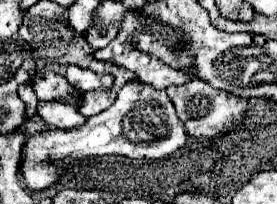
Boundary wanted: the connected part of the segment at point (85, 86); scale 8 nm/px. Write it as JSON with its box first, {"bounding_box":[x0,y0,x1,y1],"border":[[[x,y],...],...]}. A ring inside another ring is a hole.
{"bounding_box":[66,65,114,93],"border":[[[70,65],[68,71],[66,71],[66,79],[68,83],[74,85],[76,91],[80,93],[86,93],[86,91],[94,91],[94,89],[104,89],[104,91],[110,91],[112,85],[114,85],[114,77],[112,75],[98,75],[94,71],[88,71],[88,69],[82,69],[82,67],[76,67],[76,65]]]}

